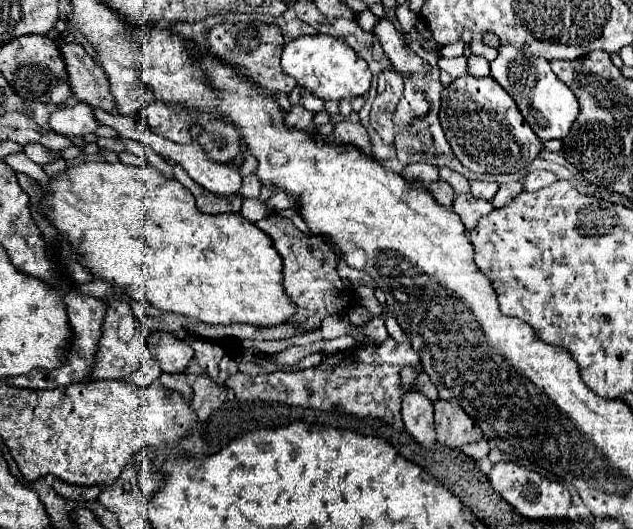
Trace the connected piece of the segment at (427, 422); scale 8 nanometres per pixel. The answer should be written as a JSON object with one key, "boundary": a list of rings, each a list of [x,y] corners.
{"boundary":[[[409,391],[403,397],[403,423],[405,429],[425,447],[435,445],[433,429],[433,403],[421,391]]]}

